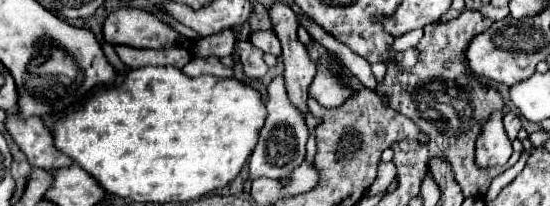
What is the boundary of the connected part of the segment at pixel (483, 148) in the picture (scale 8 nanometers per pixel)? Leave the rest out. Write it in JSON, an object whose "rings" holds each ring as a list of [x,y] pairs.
{"rings":[[[502,112],[494,114],[484,124],[484,134],[476,142],[476,166],[492,168],[502,166],[512,156],[512,144],[502,126]]]}

